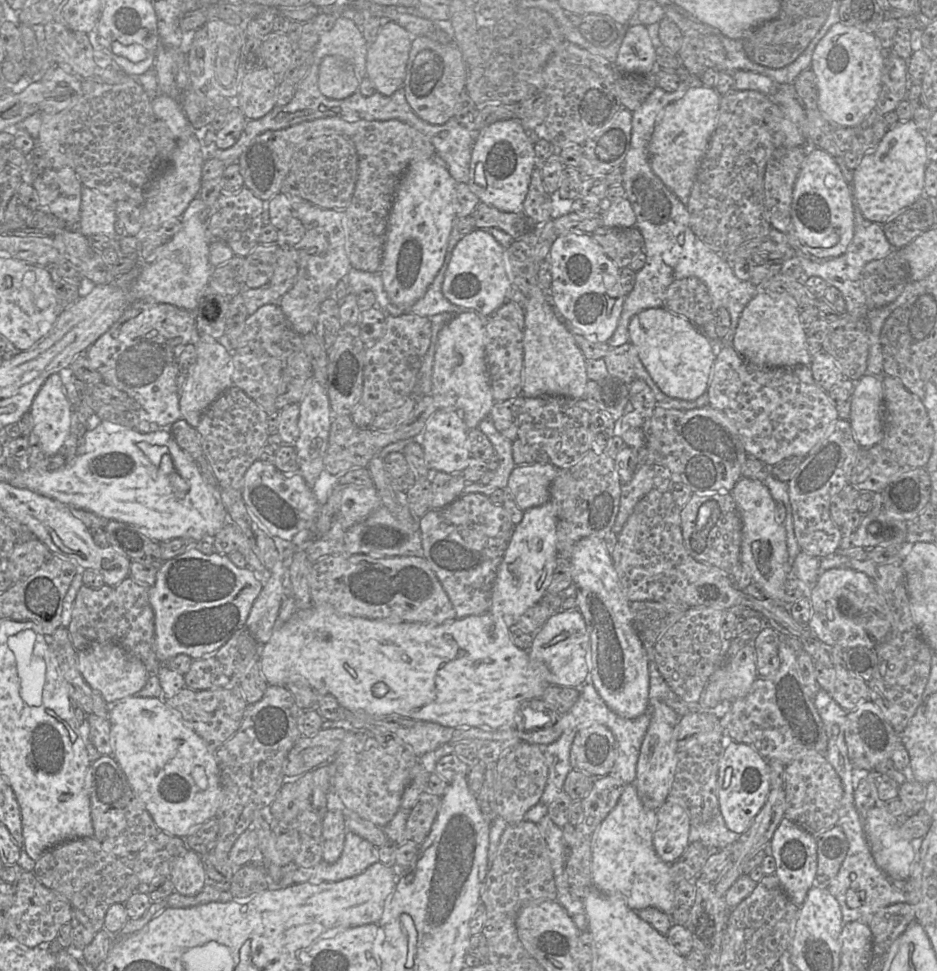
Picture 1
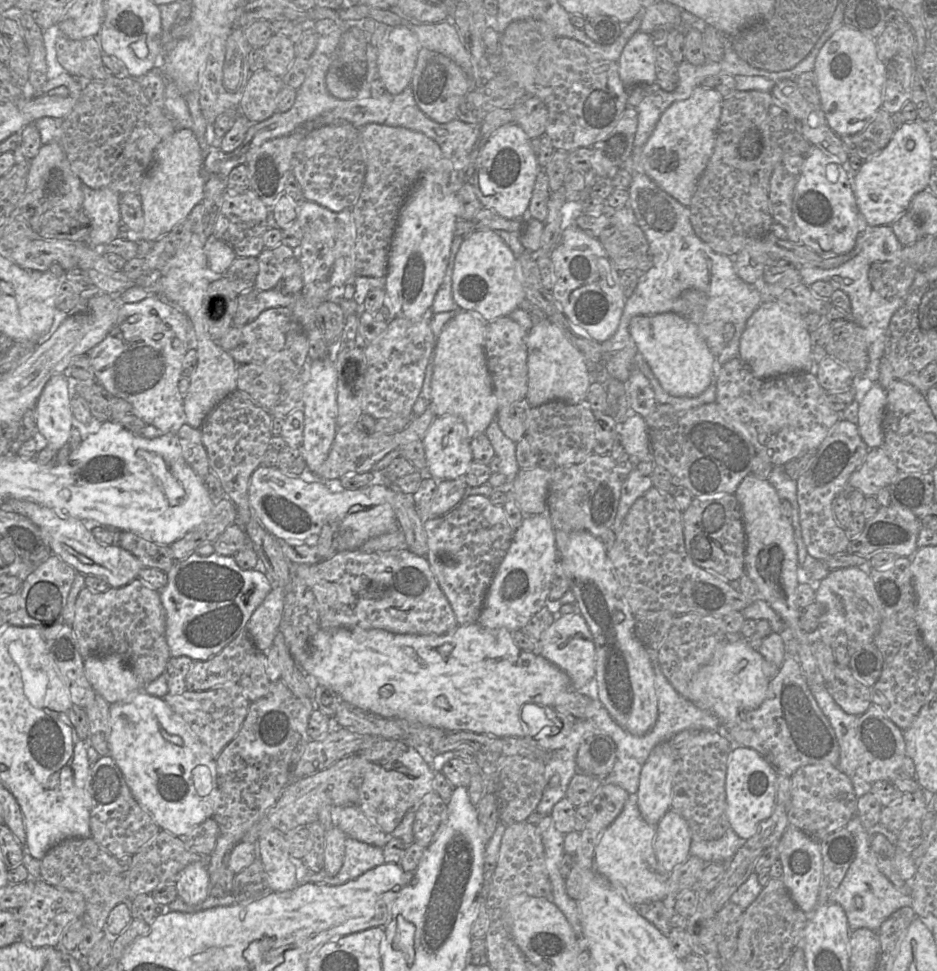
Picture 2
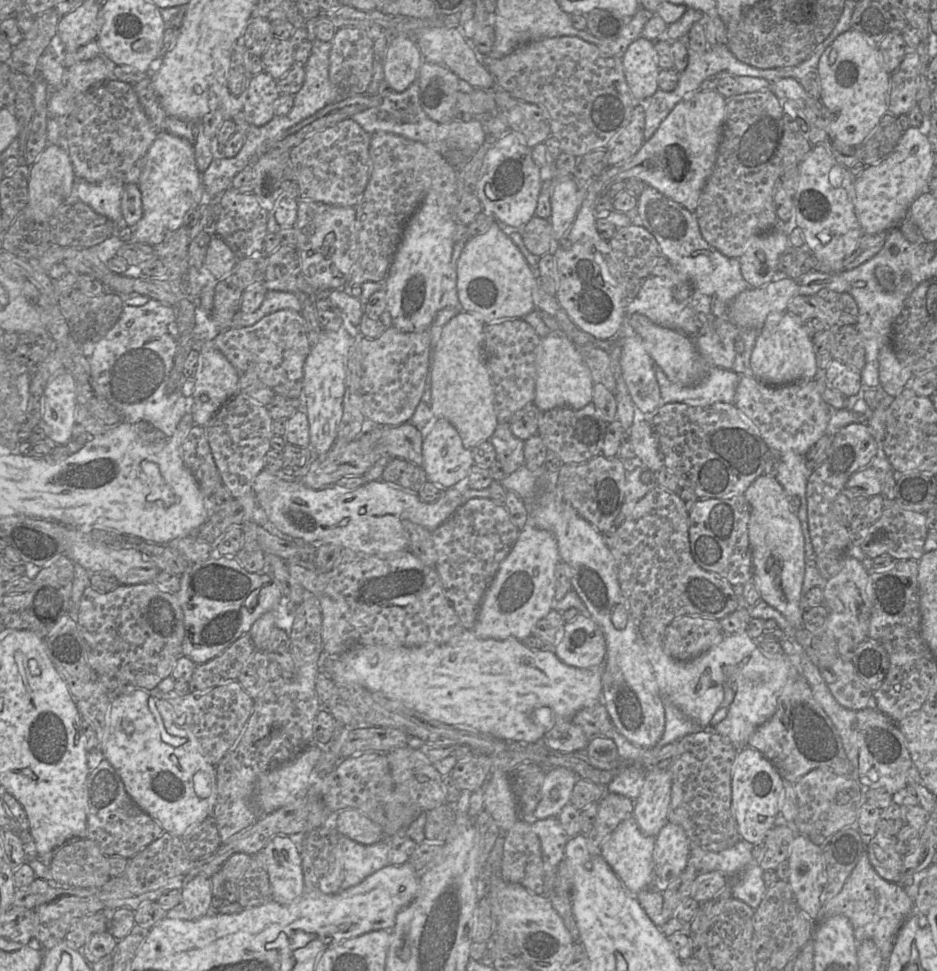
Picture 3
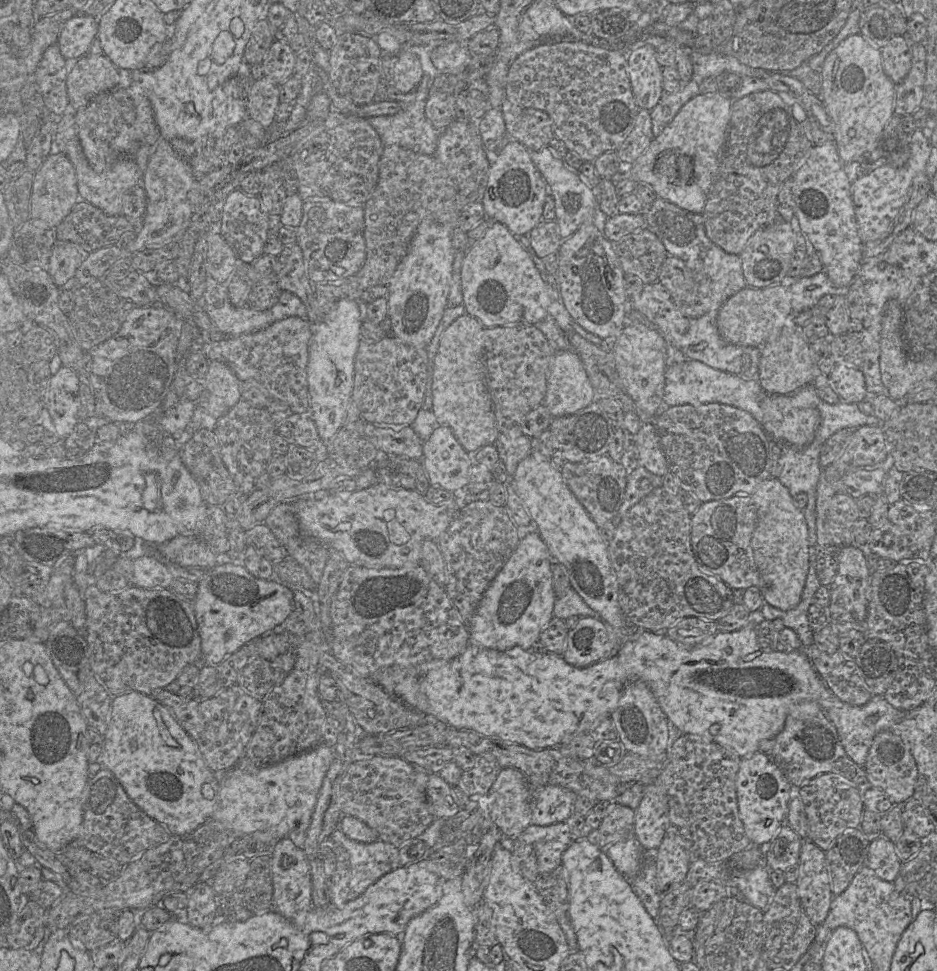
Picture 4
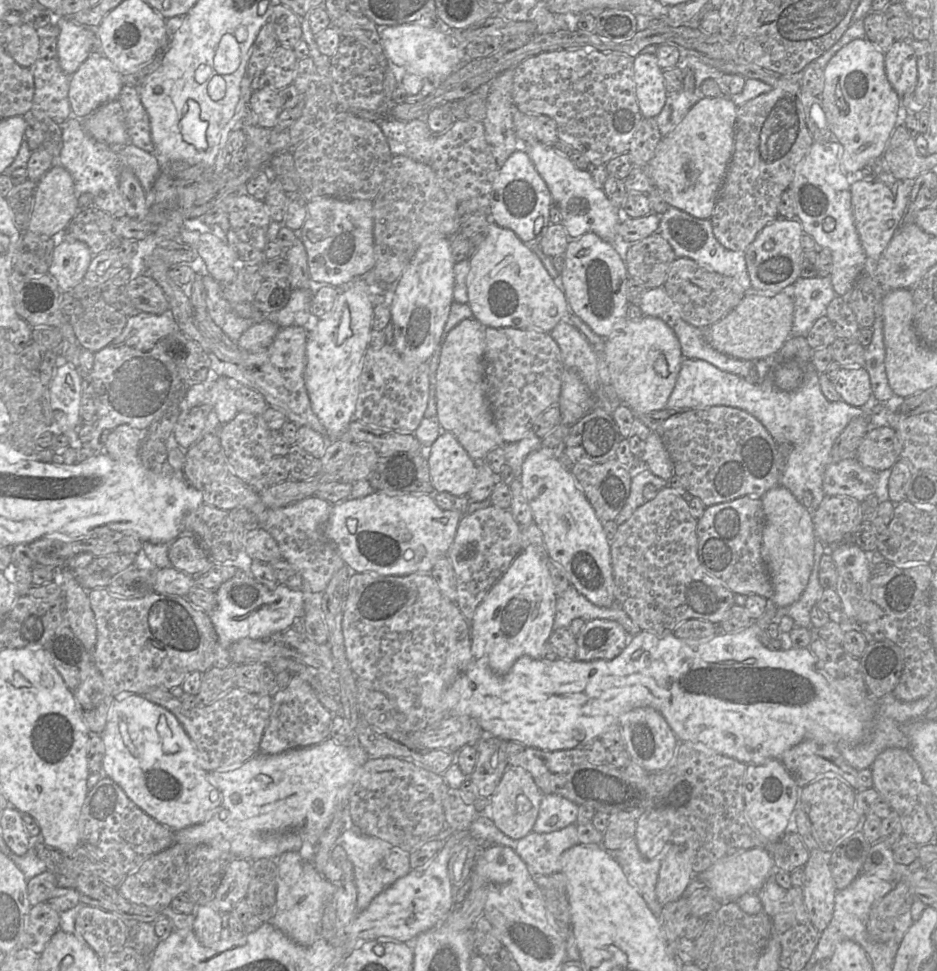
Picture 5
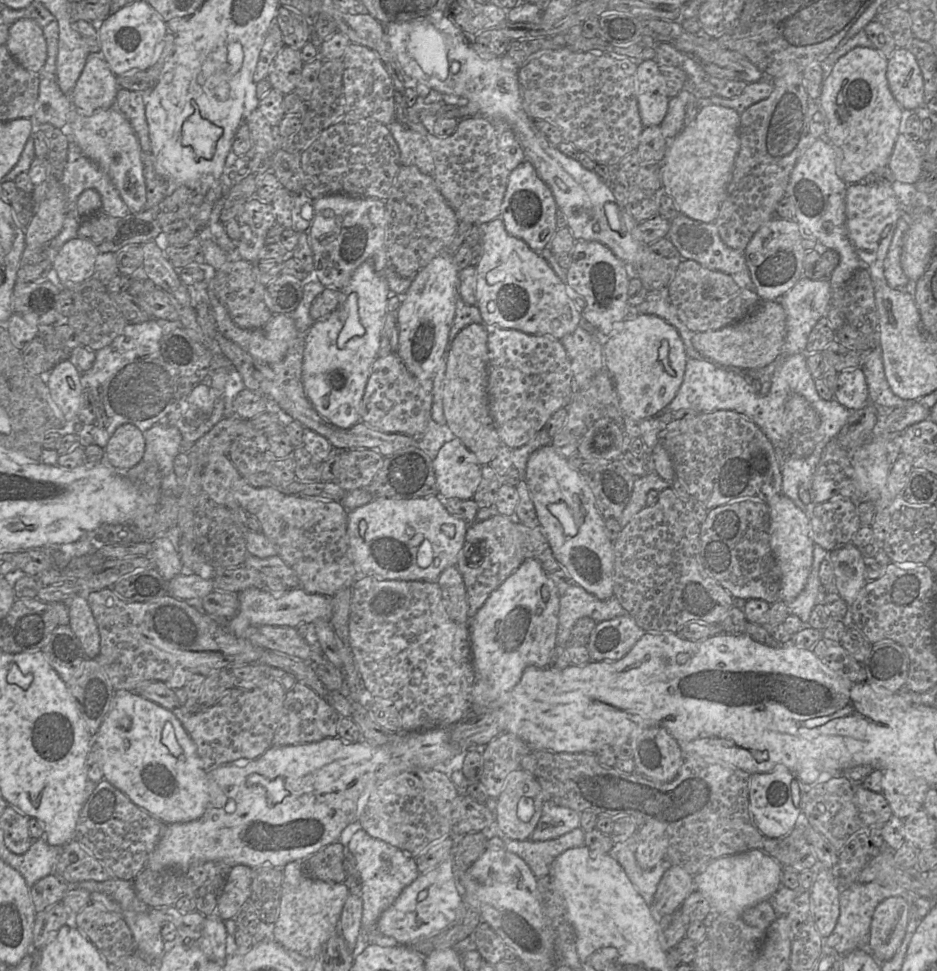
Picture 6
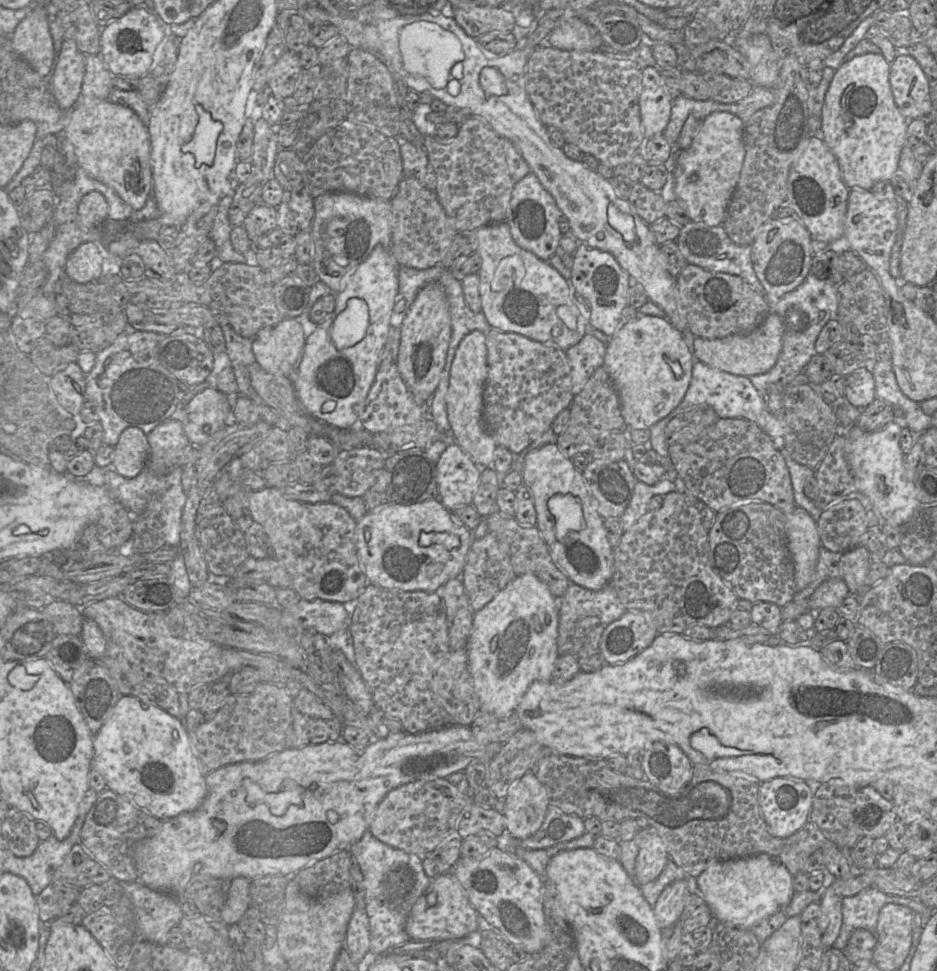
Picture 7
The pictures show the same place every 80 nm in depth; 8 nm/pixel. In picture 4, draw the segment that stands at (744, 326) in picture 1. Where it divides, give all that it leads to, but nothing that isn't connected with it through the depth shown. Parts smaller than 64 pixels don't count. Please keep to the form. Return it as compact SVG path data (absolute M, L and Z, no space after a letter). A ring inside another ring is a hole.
M788 323L779 337L761 347L759 360L759 379L767 394L793 394L808 384L812 384L822 373L819 366L812 360L810 344L803 336L803 327Z

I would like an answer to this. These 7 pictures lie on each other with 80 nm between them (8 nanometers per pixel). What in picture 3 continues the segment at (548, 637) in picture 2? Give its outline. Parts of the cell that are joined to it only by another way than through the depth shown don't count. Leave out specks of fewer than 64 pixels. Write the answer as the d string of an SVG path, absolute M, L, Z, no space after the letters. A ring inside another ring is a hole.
M578 613L574 619L564 624L563 636L552 650L564 664L589 669L603 665L606 642L594 619Z

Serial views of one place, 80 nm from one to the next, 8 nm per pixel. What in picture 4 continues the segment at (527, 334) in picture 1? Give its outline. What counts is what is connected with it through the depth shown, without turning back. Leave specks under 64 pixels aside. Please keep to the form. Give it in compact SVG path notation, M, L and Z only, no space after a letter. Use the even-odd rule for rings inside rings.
M572 349L556 351L547 371L547 389L541 405L546 407L553 417L561 417L577 413L595 402L596 399L596 392L579 355Z

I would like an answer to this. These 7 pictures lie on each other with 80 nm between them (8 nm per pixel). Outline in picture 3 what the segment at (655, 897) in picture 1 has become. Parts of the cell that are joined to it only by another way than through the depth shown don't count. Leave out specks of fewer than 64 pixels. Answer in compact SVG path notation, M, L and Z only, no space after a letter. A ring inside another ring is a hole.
M631 816L622 821L600 846L600 856L618 876L623 885L635 895L654 886L654 842L655 837L644 835Z

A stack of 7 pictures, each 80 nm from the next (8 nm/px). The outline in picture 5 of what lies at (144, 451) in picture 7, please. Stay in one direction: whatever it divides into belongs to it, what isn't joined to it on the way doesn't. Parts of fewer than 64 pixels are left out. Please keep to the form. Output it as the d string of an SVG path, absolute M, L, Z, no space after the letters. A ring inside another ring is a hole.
M128 424L119 425L106 436L104 452L115 460L131 462L139 458L140 446L145 432Z

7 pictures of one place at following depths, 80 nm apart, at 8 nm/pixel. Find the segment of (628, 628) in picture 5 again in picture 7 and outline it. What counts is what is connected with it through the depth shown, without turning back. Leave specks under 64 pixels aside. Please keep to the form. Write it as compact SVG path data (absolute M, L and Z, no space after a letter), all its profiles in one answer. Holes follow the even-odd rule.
M611 581L597 591L570 583L566 593L558 599L558 655L572 654L572 637L580 618L596 616L608 625L626 610Z

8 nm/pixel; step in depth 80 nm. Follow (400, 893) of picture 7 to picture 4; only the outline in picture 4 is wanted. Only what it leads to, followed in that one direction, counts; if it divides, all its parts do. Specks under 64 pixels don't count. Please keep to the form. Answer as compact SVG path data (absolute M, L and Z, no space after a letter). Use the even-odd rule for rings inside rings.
M339 829L332 833L331 839L349 856L349 901L360 896L382 876L400 867L398 849L390 843L381 840L369 844L352 841Z

